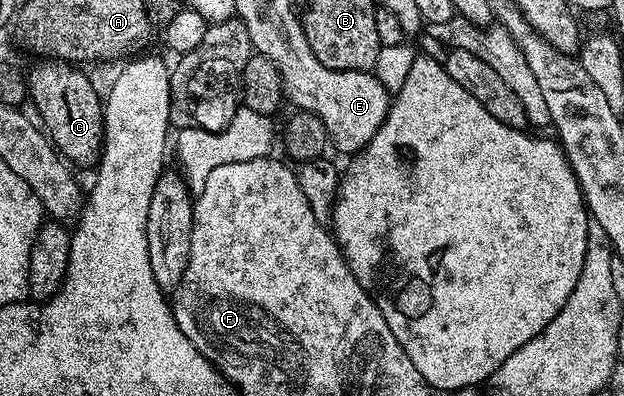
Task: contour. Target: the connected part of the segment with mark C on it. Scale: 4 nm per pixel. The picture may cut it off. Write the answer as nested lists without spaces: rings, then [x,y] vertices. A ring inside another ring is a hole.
[[[40,59],[35,63],[37,65],[32,70],[27,70],[26,73],[28,97],[36,104],[36,109],[40,112],[38,121],[44,132],[48,134],[48,140],[55,145],[56,152],[73,166],[95,166],[100,159],[100,150],[104,147],[104,103],[101,90],[99,93],[92,86],[91,79],[80,70],[83,68],[77,67],[75,64],[55,59]]]

